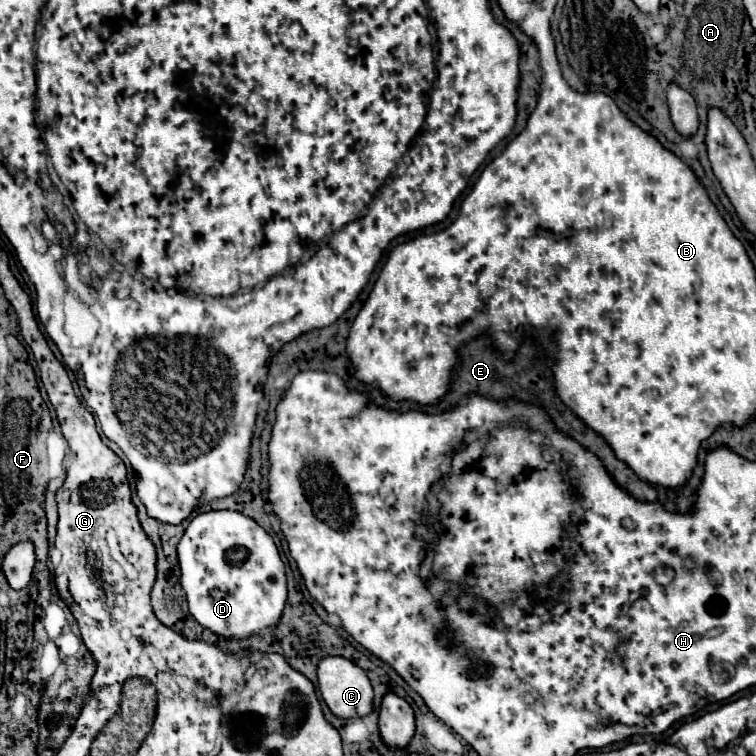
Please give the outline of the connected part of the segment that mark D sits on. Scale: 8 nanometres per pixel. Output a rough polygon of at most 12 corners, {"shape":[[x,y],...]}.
{"shape":[[232,510],[188,524],[194,620],[242,640],[280,622],[270,534]]}

